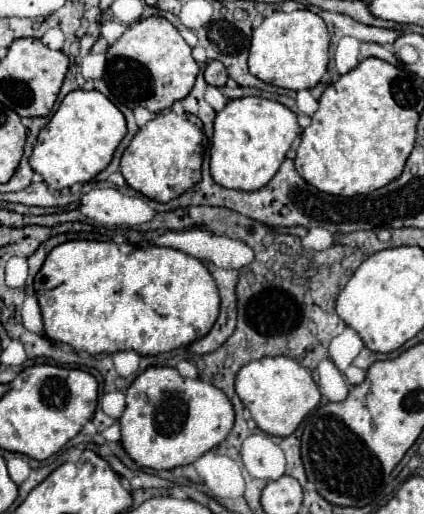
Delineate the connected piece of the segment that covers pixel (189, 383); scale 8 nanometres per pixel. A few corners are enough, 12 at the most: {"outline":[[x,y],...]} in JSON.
{"outline":[[148,367],[126,391],[122,447],[174,469],[234,425],[210,381]]}

